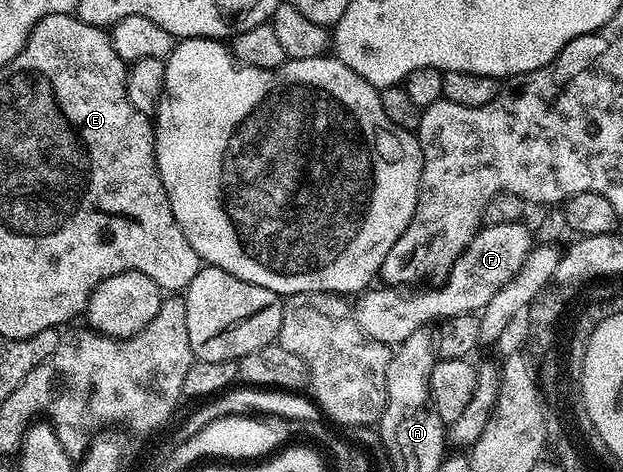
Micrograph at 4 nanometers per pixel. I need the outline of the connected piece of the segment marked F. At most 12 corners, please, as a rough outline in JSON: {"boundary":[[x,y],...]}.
{"boundary":[[519,221],[483,226],[439,287],[378,285],[352,307],[397,345],[481,312],[535,246]]}

